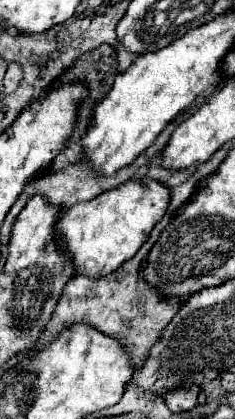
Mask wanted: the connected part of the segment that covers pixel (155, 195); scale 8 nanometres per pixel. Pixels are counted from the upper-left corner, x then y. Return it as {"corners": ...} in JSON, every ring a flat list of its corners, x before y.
{"corners":[[141,178,127,180,93,200,79,202,63,210,55,228,65,244,67,256,73,260,75,272,87,274,89,278,101,278,101,274,111,274,111,270,117,270,123,262,133,258,147,242,153,226,165,216,169,196,171,190,165,184]]}

